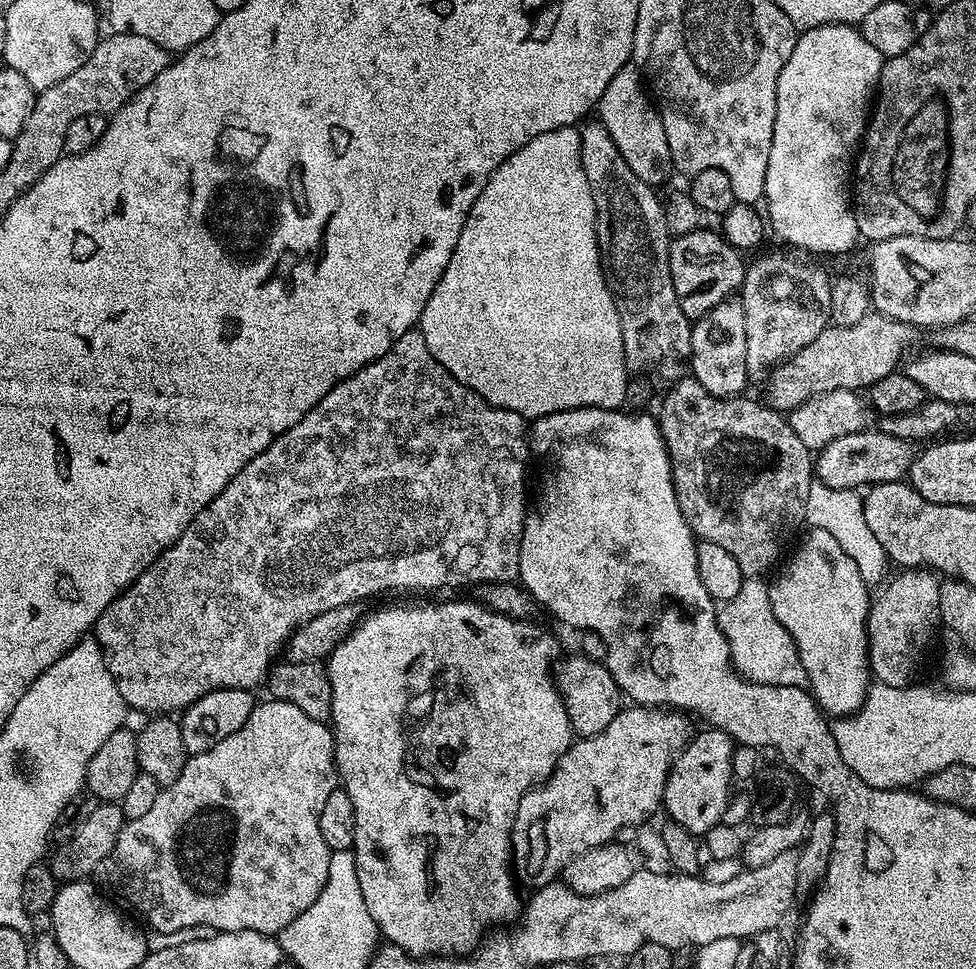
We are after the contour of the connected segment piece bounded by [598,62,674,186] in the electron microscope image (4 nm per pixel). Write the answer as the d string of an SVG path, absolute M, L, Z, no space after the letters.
M635 63L625 64L614 78L610 78L610 86L602 94L598 105L599 123L610 130L610 138L614 138L614 146L618 146L618 154L626 158L630 170L642 178L642 182L653 186L661 186L674 176L670 142L666 142L666 126L662 126L660 109L656 107L646 81Z

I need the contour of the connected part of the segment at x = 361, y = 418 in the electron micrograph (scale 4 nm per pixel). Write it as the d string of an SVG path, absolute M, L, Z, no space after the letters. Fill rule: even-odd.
M419 330L402 334L402 338L398 338L398 342L394 342L391 352L387 352L382 358L370 362L353 376L346 377L341 384L335 384L332 391L327 392L293 428L286 430L272 445L266 450L262 450L262 454L258 458L246 462L246 466L242 466L242 470L238 470L238 474L222 490L222 494L218 494L214 498L214 502L210 502L200 511L198 518L194 518L194 522L190 522L190 526L186 526L184 533L125 592L121 592L119 598L110 602L110 606L106 606L106 610L100 615L96 623L94 638L100 643L101 650L104 651L104 660L107 662L110 674L118 686L118 694L122 694L124 703L128 705L129 709L136 711L137 708L140 712L148 712L146 714L176 714L189 708L198 698L202 698L214 690L222 690L223 688L256 690L259 684L261 687L267 681L268 673L273 667L274 661L281 655L284 645L292 637L292 631L299 624L310 622L310 618L318 618L318 614L323 614L325 610L334 610L334 606L364 602L367 596L376 596L383 588L464 588L467 584L479 586L491 583L513 583L520 574L518 554L522 542L524 517L530 504L529 497L528 500L524 497L524 479L528 476L528 456L530 457L530 428L525 417L520 416L514 410L495 408L492 404L487 404L474 390L470 390L465 384L458 382L458 378L451 376L436 361L434 354L430 354L430 346L426 346L426 338L422 338Z

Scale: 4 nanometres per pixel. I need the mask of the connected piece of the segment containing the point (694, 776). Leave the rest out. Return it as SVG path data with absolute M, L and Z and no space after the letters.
M711 726L703 729L689 739L688 744L680 752L680 756L672 763L672 770L668 775L666 782L666 790L664 791L663 811L668 811L667 819L673 824L684 827L685 830L691 832L693 836L700 838L704 833L721 823L725 819L724 811L728 808L728 791L734 785L734 777L732 772L732 754L734 751L734 741L727 732L718 730Z

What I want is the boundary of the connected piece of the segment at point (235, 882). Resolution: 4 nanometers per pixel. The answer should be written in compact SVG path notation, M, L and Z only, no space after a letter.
M271 698L257 703L255 710L250 714L250 718L246 718L246 722L242 725L242 730L238 730L235 734L230 734L230 738L225 738L223 742L218 742L218 746L210 746L210 750L206 750L202 754L191 754L187 757L185 765L182 766L182 772L178 776L178 780L168 787L161 787L160 793L154 801L154 806L142 818L134 818L125 823L124 828L118 834L116 845L110 856L102 858L98 869L98 884L101 889L113 892L116 896L121 896L126 903L132 908L137 908L142 915L148 919L148 924L156 932L184 932L187 928L200 928L205 924L205 929L215 930L217 932L233 932L234 930L258 930L259 932L267 932L269 934L279 934L280 931L293 922L311 903L318 898L318 894L322 892L322 888L326 886L326 878L329 873L330 858L332 849L326 846L326 842L322 838L322 830L318 830L318 814L322 814L322 806L330 799L330 794L338 787L338 773L336 771L336 742L332 738L331 727L325 721L310 718L310 714L302 714L302 710L298 710L298 706L290 706L290 702L282 702Z

